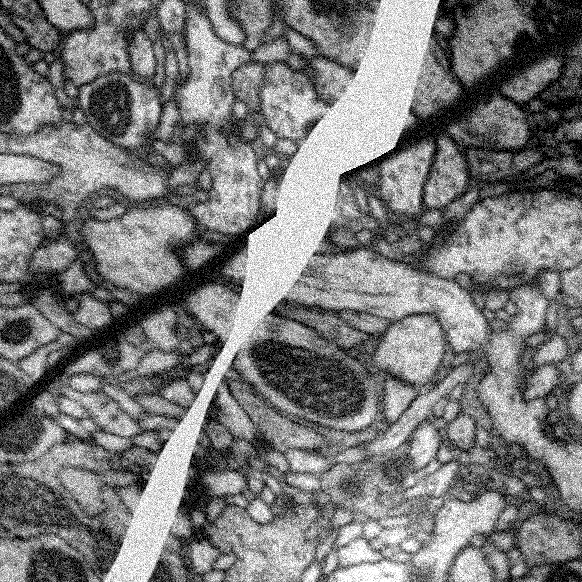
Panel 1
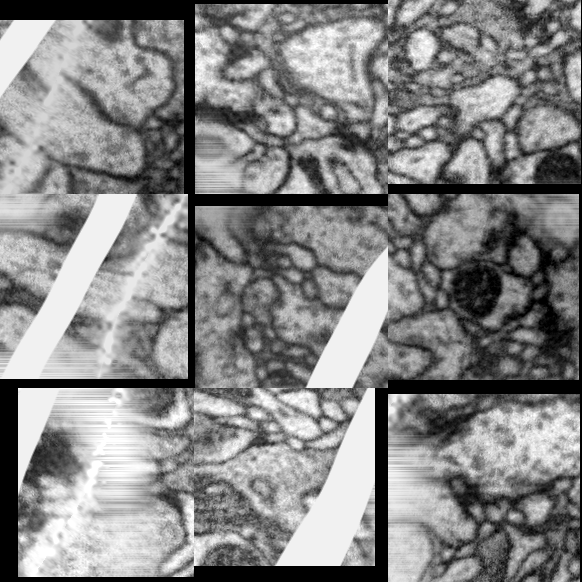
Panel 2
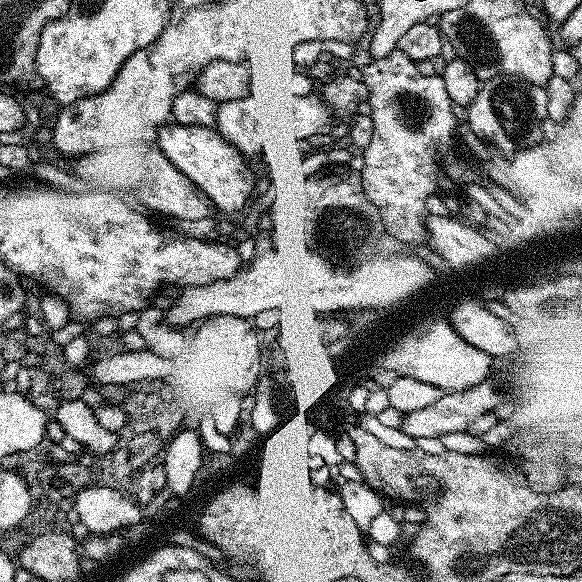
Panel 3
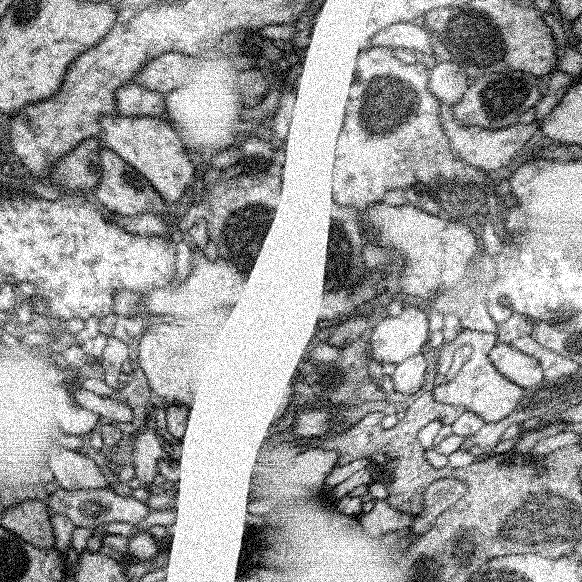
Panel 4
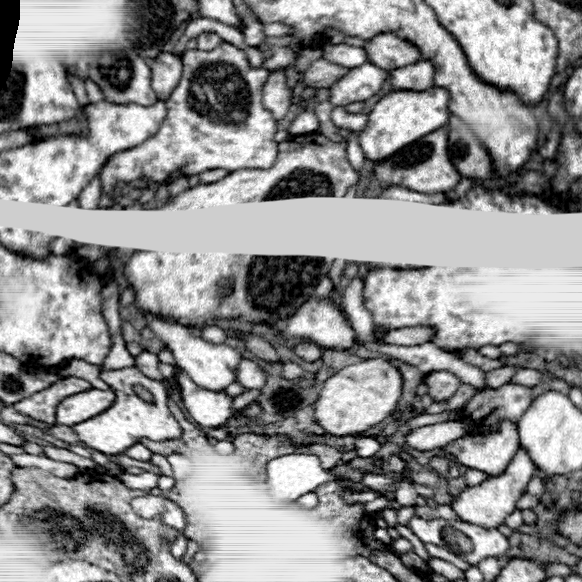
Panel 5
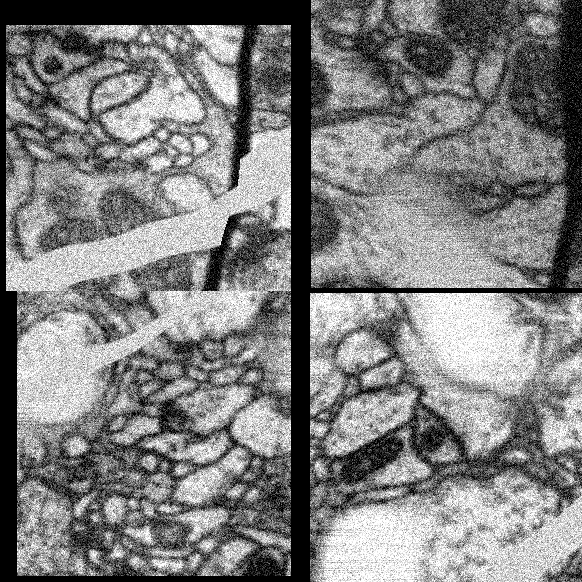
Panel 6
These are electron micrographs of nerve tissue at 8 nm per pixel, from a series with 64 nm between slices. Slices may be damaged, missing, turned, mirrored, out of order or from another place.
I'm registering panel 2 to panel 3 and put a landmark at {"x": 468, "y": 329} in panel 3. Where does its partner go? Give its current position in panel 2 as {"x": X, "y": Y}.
{"x": 281, "y": 175}

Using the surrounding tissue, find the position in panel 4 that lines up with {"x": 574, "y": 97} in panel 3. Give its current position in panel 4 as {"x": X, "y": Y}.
{"x": 565, "y": 90}

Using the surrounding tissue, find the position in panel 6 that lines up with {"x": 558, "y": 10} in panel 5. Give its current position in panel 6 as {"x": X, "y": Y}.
{"x": 544, "y": 313}

